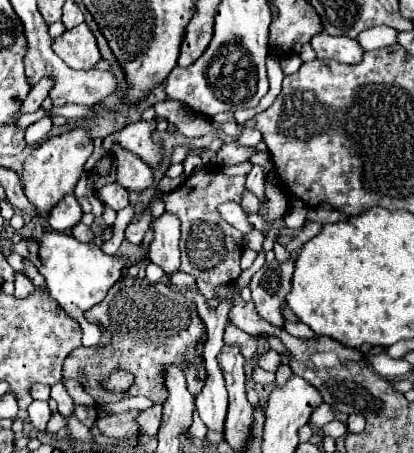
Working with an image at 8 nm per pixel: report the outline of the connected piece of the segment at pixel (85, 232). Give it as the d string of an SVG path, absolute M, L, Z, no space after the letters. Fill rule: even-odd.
M79 223L72 229L72 236L77 240L84 243L92 243L92 240L95 239L95 236L90 228L85 224Z

